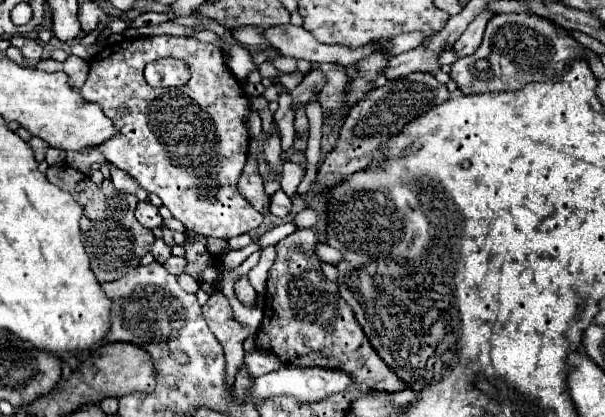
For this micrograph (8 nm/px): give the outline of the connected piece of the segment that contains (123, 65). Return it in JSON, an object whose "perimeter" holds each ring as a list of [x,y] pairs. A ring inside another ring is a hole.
{"perimeter":[[[150,36],[108,44],[90,60],[88,80],[80,90],[88,102],[102,106],[104,114],[112,118],[114,126],[120,132],[120,136],[104,142],[102,146],[98,146],[98,150],[104,152],[108,162],[138,180],[144,190],[158,194],[164,206],[176,220],[186,226],[186,230],[194,230],[204,236],[234,238],[262,224],[262,214],[252,208],[236,190],[236,182],[240,178],[240,172],[244,170],[248,154],[250,136],[246,130],[246,116],[250,112],[250,106],[246,94],[242,92],[242,86],[228,72],[220,48],[216,48],[214,44],[202,44],[196,38],[188,36]],[[158,54],[172,54],[172,58],[184,60],[192,68],[190,82],[178,88],[148,86],[148,82],[144,80],[144,66],[158,60]],[[122,106],[128,108],[128,114],[118,114]]]}

